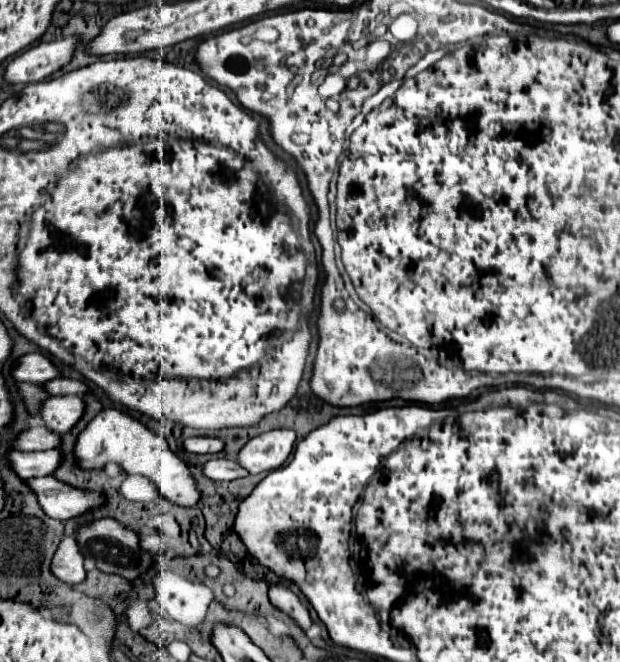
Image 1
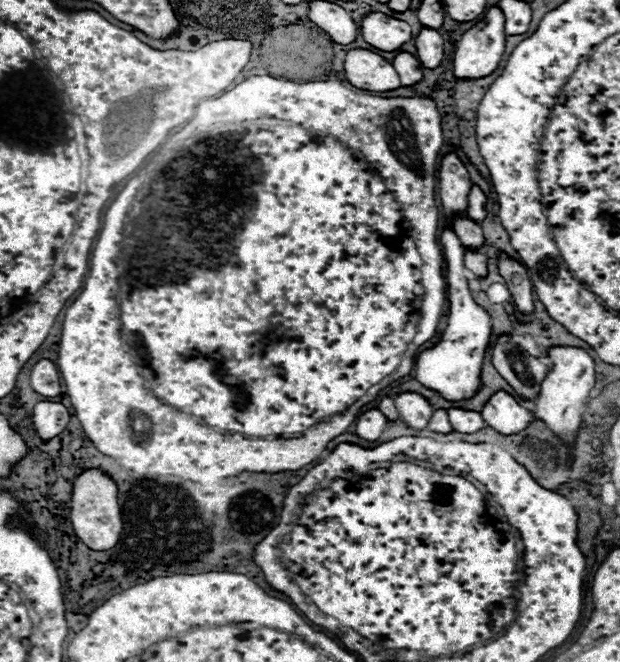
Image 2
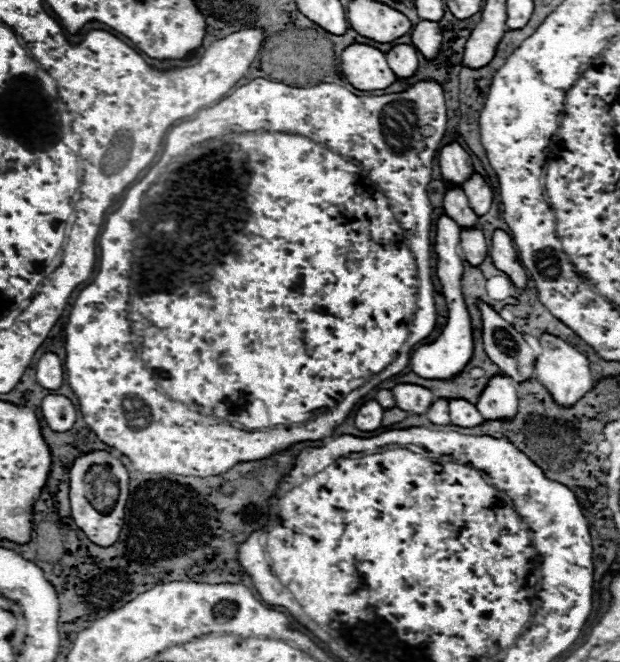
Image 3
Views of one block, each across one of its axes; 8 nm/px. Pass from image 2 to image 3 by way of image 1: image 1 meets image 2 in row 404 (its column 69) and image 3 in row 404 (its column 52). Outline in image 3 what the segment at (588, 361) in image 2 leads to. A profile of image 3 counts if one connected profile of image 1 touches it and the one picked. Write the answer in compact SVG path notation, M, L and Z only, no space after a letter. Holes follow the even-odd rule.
M544 334L540 338L540 346L542 346L542 354L538 356L536 366L534 366L536 380L550 392L550 396L554 398L556 404L562 404L566 408L570 404L576 404L594 386L588 358L582 352L578 352L576 348L572 348L570 344L566 344L564 340L552 336L552 334Z

